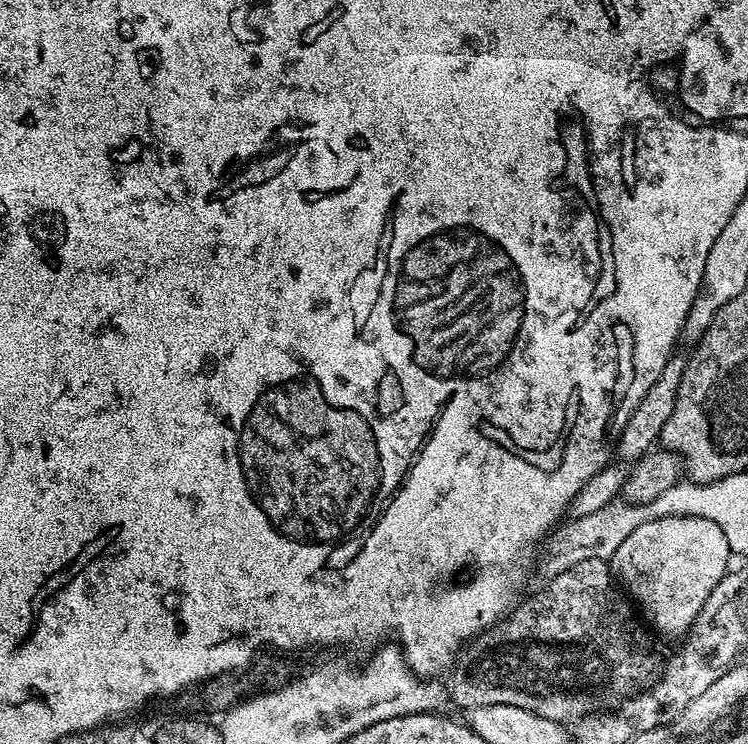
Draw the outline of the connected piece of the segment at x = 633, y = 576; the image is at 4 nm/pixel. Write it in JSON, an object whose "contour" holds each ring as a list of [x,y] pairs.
{"contour":[[[667,516],[647,520],[636,527],[615,550],[609,560],[609,568],[646,620],[648,618],[662,632],[684,634],[690,629],[708,594],[728,572],[731,558],[729,543],[716,522],[697,516]]]}

